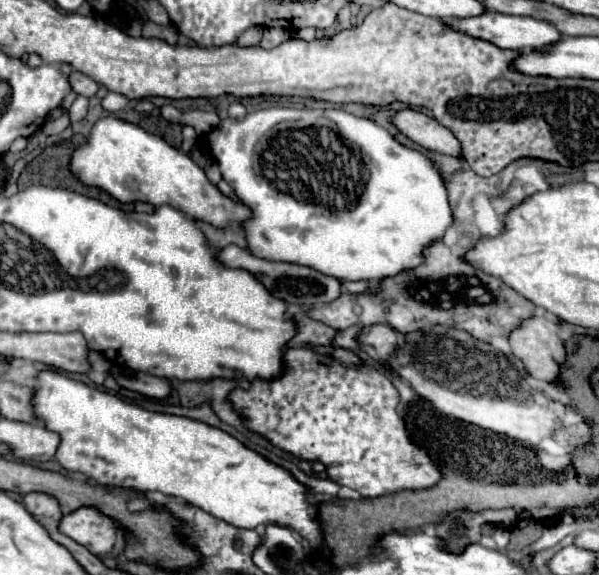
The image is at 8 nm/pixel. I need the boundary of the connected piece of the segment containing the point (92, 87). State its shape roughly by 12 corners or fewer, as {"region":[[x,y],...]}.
{"region":[[78,71],[70,73],[72,91],[94,97],[98,83]]}

